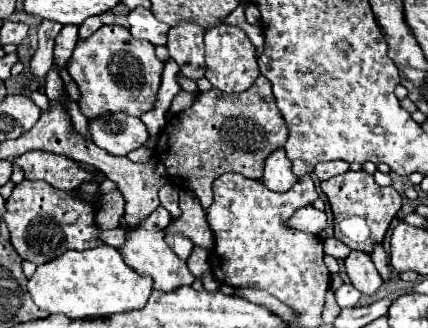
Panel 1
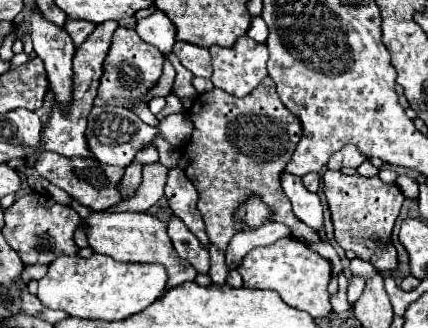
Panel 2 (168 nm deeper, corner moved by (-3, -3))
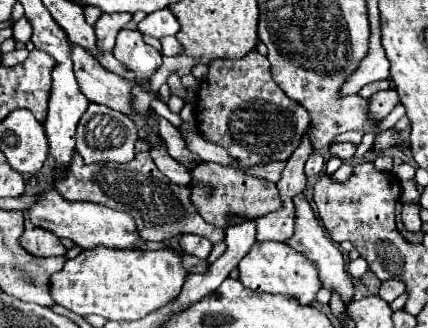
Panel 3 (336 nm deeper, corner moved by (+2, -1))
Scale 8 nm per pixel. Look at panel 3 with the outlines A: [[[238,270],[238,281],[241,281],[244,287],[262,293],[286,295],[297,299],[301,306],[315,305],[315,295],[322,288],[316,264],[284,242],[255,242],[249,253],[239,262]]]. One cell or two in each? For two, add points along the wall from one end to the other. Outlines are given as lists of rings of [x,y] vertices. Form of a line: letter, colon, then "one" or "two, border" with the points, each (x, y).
A: one

